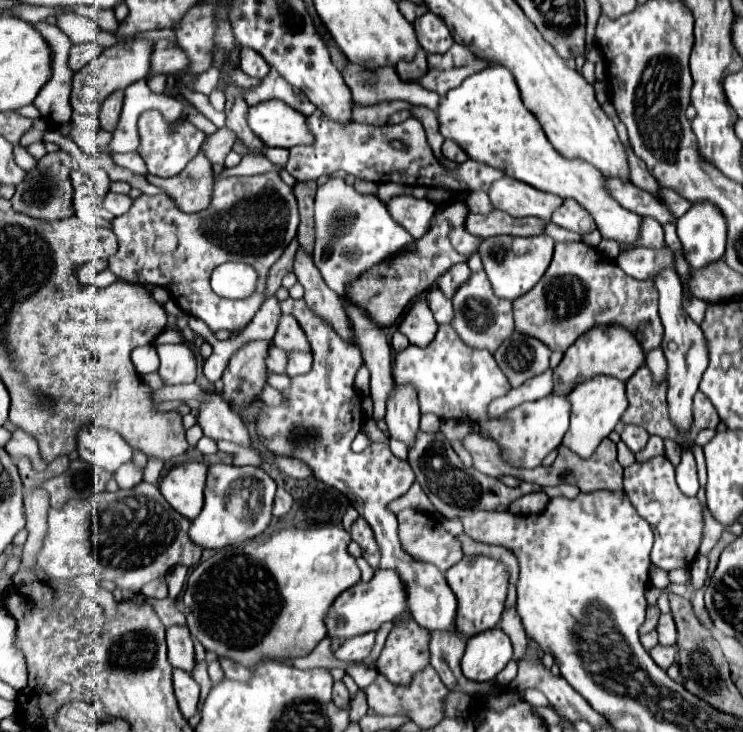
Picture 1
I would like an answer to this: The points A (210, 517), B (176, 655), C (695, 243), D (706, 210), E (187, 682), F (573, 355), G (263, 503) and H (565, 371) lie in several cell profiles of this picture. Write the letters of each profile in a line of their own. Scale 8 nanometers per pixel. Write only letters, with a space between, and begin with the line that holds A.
A G
B
C D
E
F H

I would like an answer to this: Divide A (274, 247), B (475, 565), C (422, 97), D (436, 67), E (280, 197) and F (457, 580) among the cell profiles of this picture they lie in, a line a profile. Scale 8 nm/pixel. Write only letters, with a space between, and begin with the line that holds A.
A E
B F
C
D

